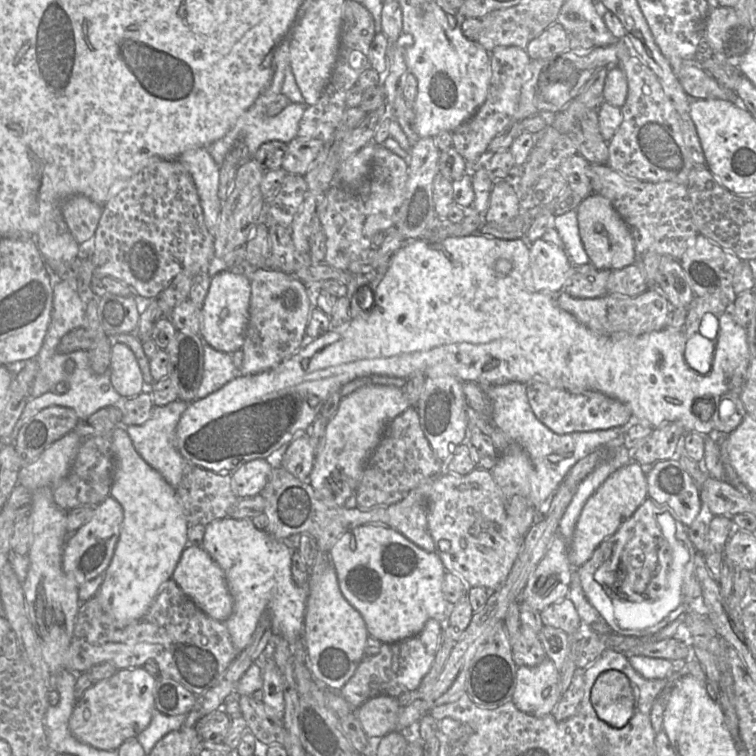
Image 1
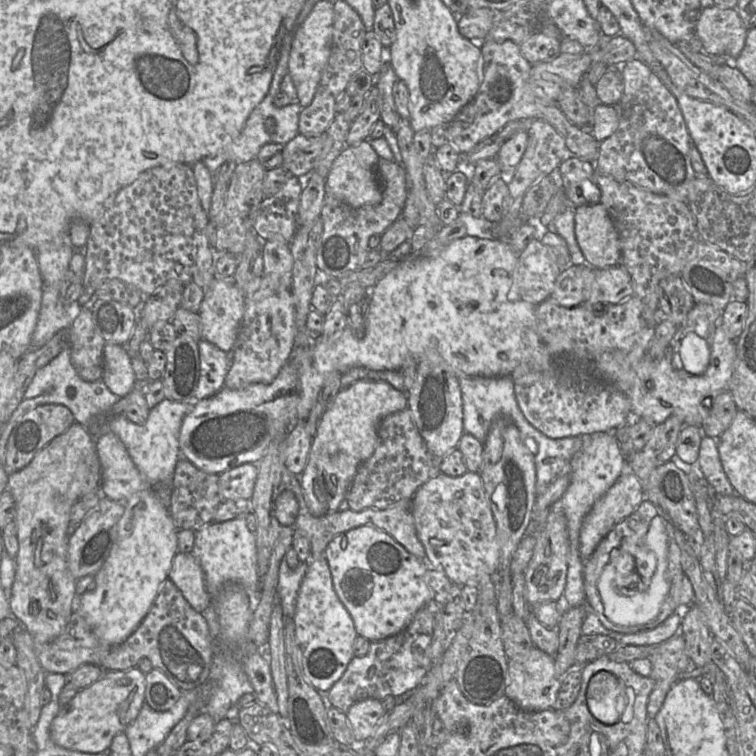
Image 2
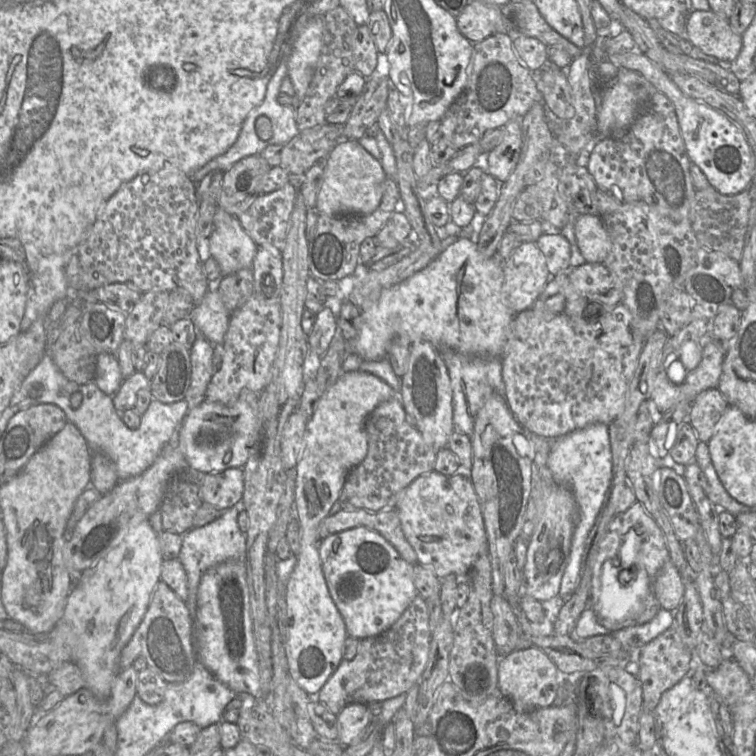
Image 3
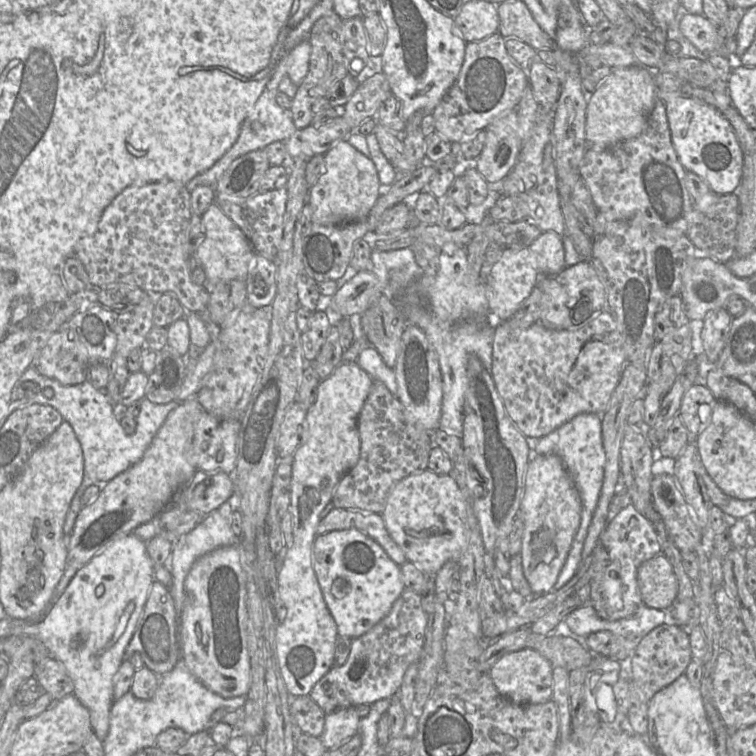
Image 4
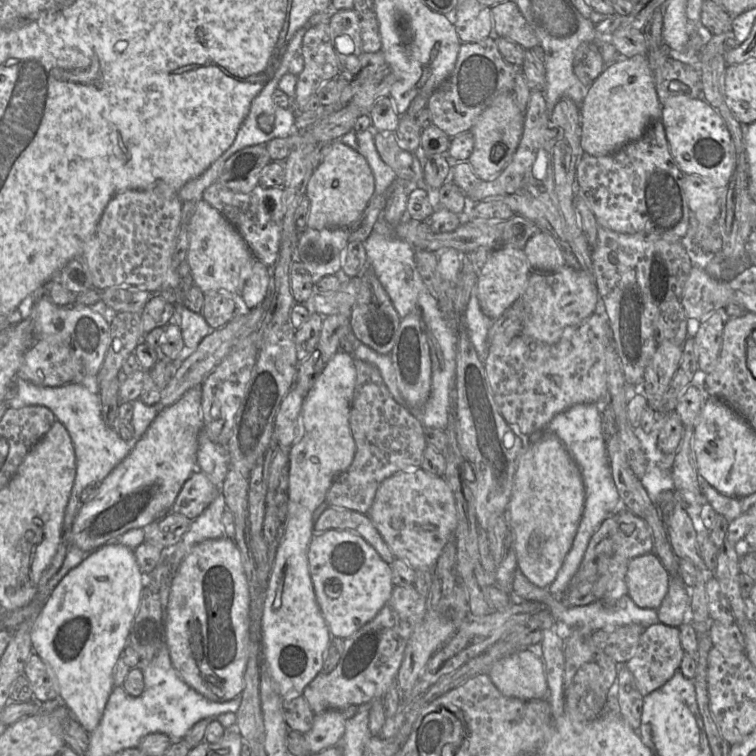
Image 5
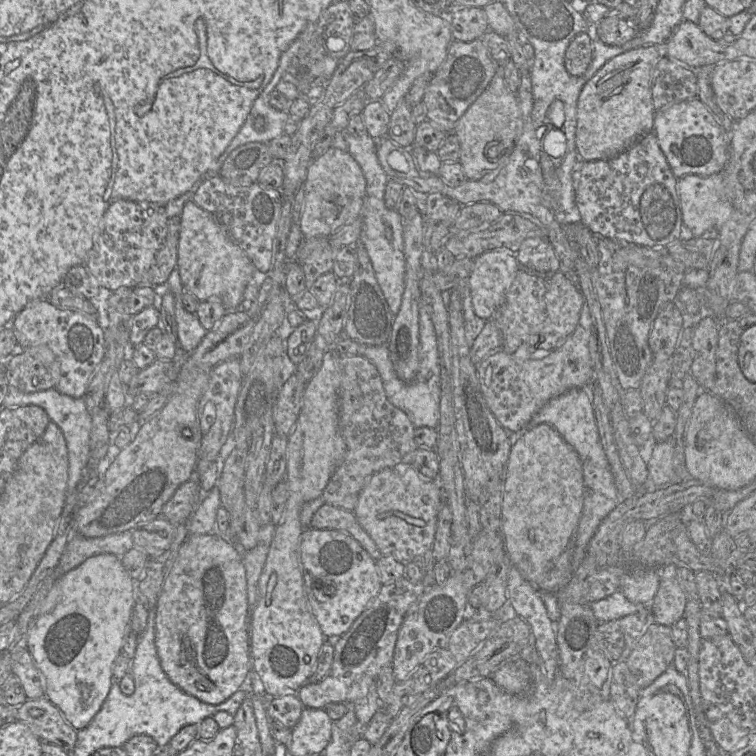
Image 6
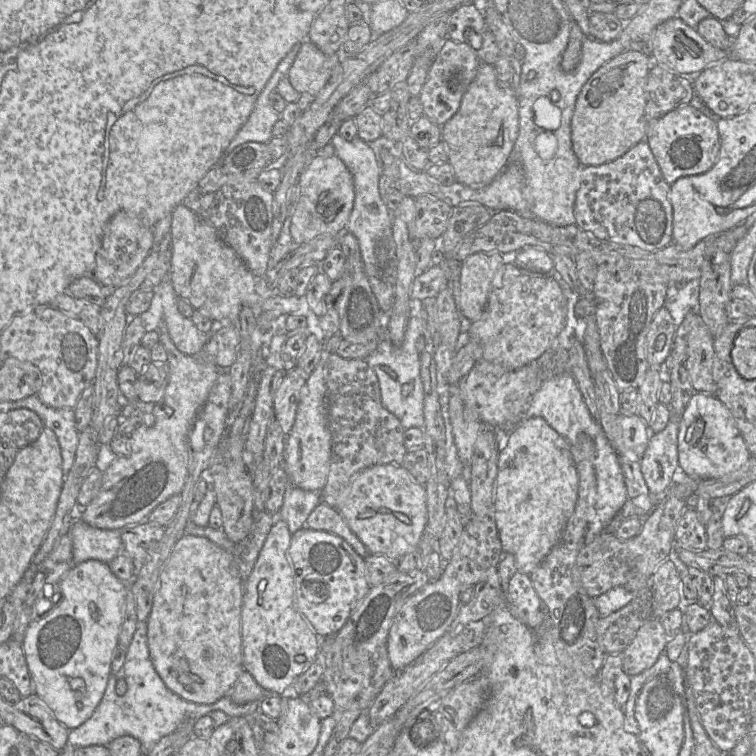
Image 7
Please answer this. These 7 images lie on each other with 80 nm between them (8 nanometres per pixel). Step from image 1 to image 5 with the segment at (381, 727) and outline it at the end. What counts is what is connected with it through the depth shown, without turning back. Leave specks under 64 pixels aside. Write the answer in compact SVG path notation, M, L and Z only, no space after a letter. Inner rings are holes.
M340 710L315 713L312 728L304 733L310 754L333 747L345 732L346 720Z

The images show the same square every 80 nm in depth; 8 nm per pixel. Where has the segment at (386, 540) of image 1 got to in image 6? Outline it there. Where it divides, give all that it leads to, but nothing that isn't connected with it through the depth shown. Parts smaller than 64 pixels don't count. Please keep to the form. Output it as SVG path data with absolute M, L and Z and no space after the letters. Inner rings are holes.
M306 528L300 537L306 597L323 634L341 637L382 587L376 560L350 535Z

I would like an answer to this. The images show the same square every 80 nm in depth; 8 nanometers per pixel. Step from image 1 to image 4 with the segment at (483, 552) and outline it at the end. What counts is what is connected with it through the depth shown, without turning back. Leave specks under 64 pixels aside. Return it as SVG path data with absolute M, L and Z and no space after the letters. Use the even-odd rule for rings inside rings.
M426 469L412 473L394 484L381 513L385 526L406 559L428 575L435 575L447 561L458 562L467 545L467 517L473 513L472 505L449 475L437 475Z

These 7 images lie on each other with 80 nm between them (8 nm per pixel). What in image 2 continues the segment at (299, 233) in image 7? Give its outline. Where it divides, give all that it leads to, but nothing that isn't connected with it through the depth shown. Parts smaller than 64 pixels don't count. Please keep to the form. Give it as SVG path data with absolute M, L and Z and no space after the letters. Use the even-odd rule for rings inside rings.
M368 140L355 146L346 146L333 162L325 179L326 198L335 199L353 208L379 204L382 201L382 190L377 174L379 159Z

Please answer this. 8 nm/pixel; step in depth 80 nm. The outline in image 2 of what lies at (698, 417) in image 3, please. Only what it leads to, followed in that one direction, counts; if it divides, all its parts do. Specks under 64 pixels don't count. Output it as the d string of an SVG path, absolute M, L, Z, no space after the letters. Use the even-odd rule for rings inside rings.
M722 391L713 397L706 397L703 405L709 407L709 411L701 425L702 434L718 439L730 426L738 408L729 391Z

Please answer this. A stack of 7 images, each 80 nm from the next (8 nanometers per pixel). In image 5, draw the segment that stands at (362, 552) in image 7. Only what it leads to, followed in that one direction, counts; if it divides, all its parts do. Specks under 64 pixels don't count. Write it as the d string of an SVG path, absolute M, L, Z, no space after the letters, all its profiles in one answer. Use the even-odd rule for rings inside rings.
M330 506L321 513L313 528L315 533L333 529L353 532L365 539L388 564L396 558L368 514Z

